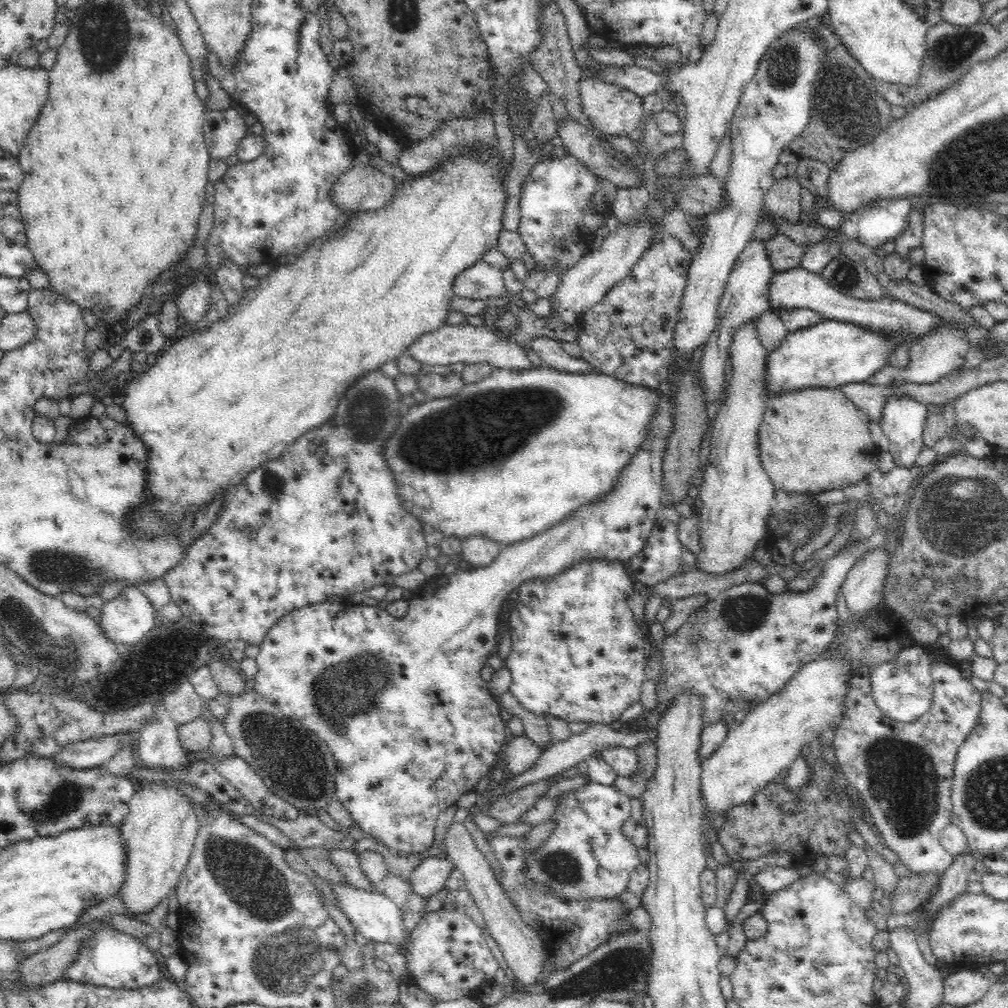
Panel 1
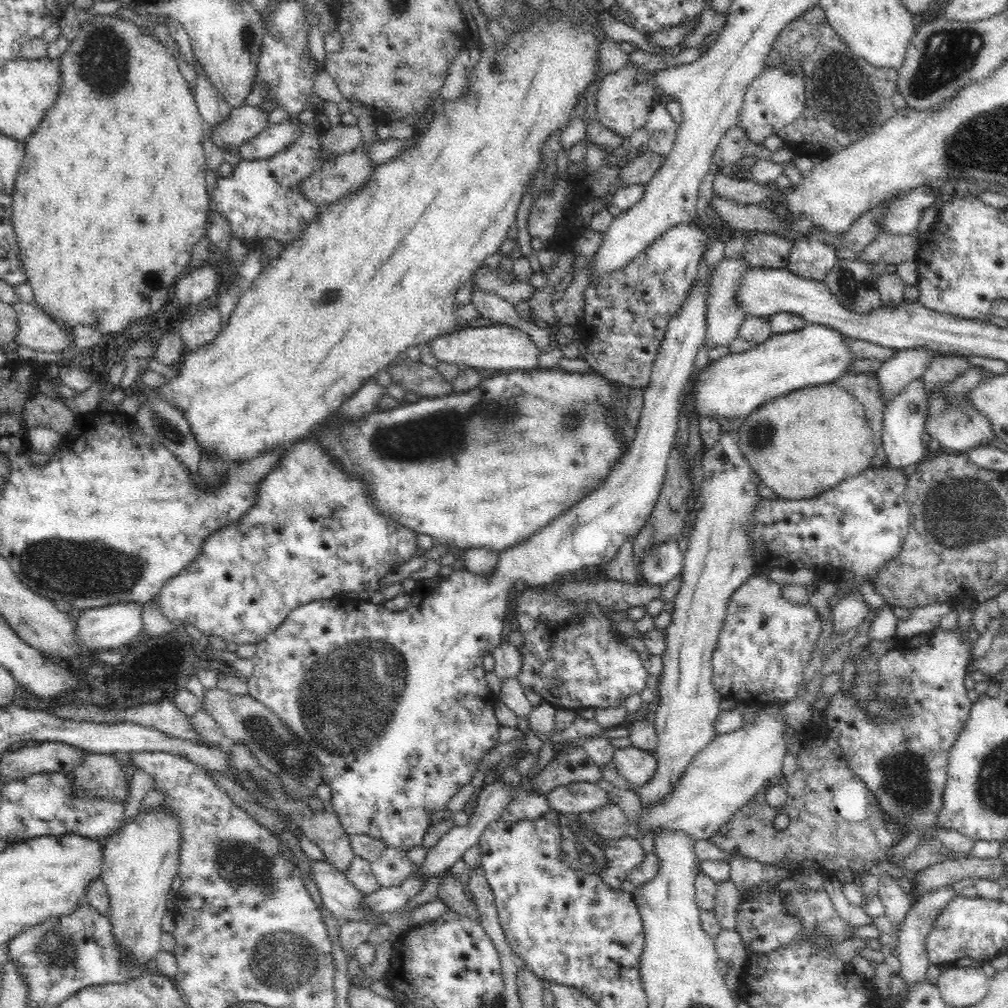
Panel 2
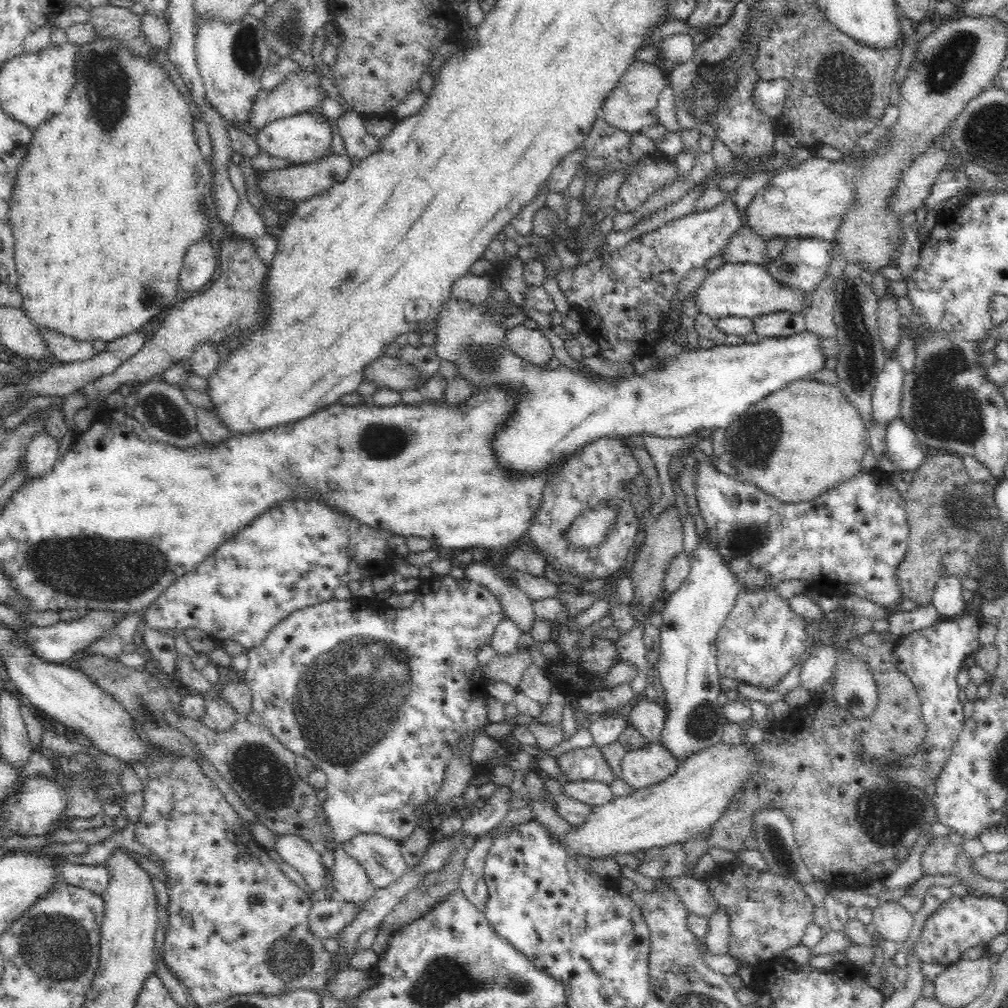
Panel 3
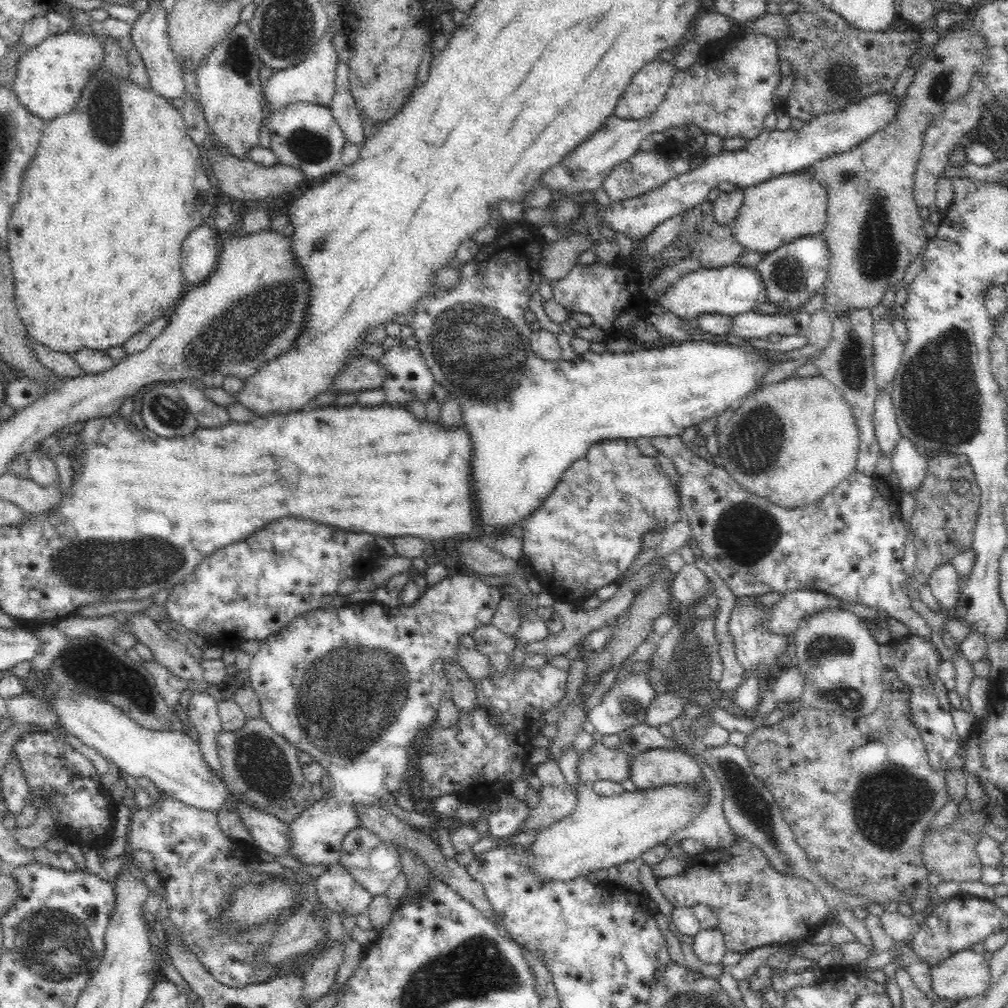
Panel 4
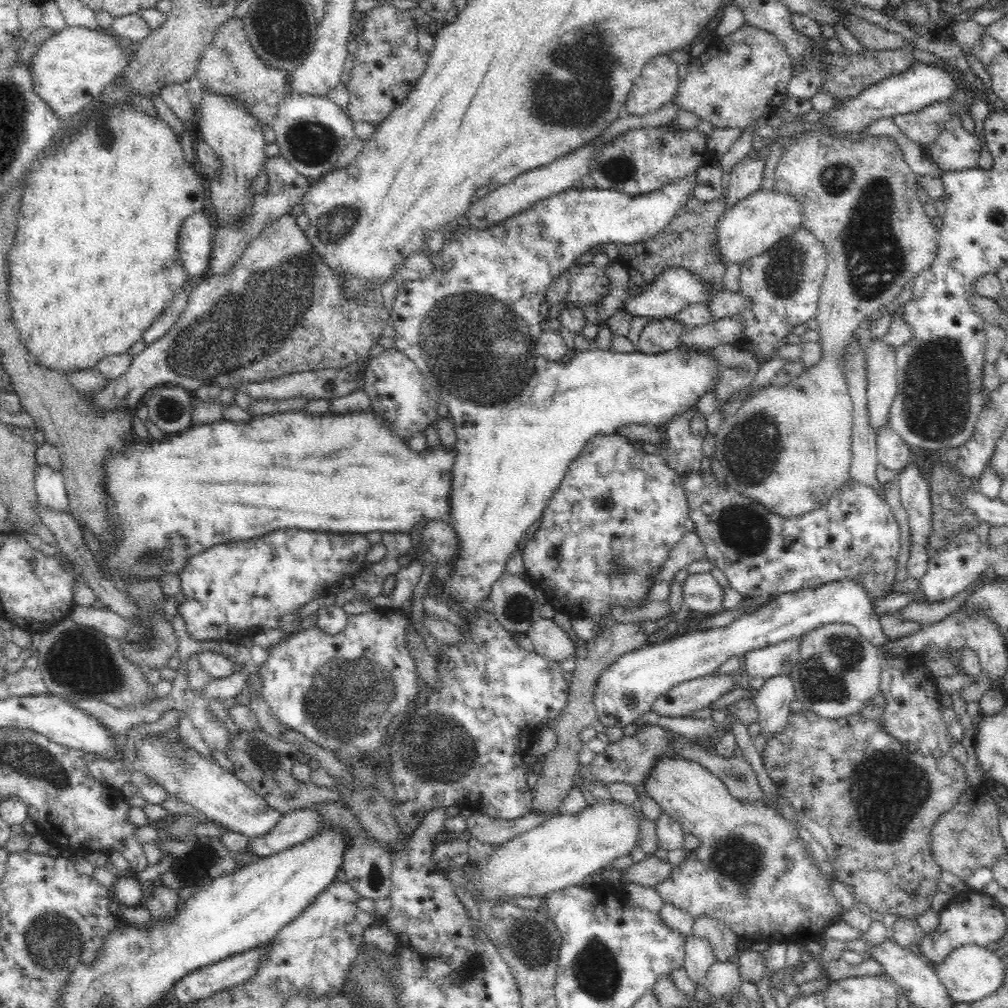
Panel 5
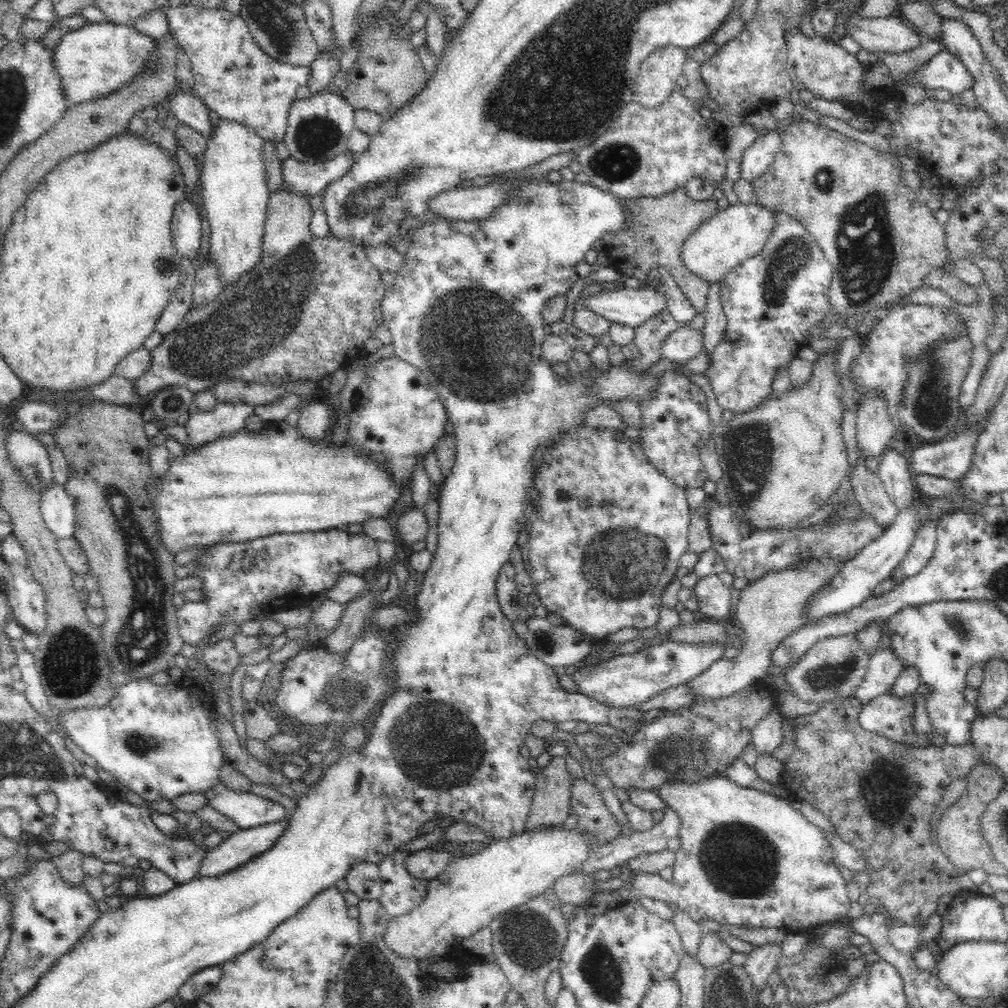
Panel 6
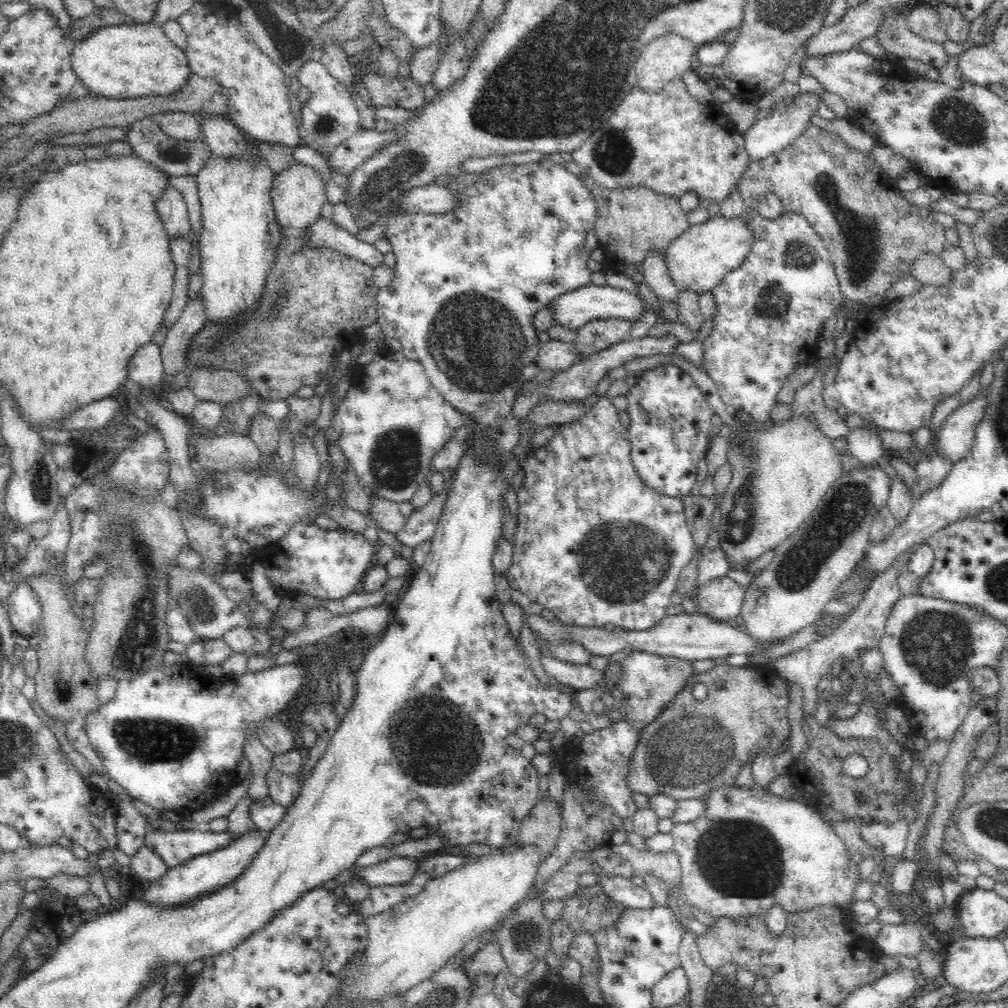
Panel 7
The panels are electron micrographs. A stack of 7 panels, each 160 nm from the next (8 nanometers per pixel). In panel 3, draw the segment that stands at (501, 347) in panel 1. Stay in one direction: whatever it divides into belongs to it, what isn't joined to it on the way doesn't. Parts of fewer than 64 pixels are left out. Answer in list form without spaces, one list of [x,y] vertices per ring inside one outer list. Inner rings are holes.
[[[516,325],[506,330],[504,345],[510,347],[514,355],[518,355],[526,363],[543,365],[554,357],[550,342],[538,329],[528,329],[524,325]]]

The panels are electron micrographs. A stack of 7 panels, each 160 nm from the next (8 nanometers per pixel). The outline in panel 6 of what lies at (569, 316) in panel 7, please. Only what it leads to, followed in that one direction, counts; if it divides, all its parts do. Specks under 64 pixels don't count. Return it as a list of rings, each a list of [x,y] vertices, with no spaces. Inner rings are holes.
[[[647,284],[635,289],[621,287],[619,290],[598,292],[589,296],[582,306],[610,322],[633,328],[667,310],[665,294]]]

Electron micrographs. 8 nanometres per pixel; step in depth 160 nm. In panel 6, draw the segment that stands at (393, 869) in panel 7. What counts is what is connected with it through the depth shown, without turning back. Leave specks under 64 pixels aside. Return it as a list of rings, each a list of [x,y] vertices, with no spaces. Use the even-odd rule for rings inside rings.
[[[428,847],[427,849],[416,851],[412,856],[408,856],[406,868],[416,878],[432,880],[442,874],[452,860],[456,860],[456,857],[449,852]]]

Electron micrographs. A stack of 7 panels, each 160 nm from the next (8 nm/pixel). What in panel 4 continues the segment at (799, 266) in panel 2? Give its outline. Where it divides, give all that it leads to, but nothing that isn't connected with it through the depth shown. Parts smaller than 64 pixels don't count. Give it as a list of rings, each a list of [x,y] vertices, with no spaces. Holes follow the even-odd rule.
[[[820,234],[796,238],[764,254],[754,267],[764,283],[767,300],[784,308],[779,314],[800,311],[800,304],[817,293],[828,278],[830,255],[826,239]]]

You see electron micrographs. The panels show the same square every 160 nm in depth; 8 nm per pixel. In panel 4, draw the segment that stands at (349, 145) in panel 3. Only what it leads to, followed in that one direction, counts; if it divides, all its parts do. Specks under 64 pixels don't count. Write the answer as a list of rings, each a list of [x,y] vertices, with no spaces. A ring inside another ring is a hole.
[[[347,61],[336,62],[334,72],[336,73],[336,90],[334,99],[332,99],[332,106],[330,106],[332,115],[335,122],[340,126],[348,144],[360,148],[366,144],[366,137],[364,137],[365,122],[360,117],[361,113],[358,111],[349,89]]]

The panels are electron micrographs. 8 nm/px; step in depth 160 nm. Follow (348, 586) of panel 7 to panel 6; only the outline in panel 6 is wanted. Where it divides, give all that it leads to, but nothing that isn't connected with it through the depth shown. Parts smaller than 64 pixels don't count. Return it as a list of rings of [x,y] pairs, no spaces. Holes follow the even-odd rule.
[[[331,528],[318,532],[276,533],[270,536],[246,540],[246,542],[216,543],[208,545],[194,560],[194,578],[201,580],[199,590],[206,592],[206,598],[200,602],[186,602],[177,610],[177,622],[182,639],[191,646],[197,647],[215,631],[231,623],[241,626],[256,619],[255,612],[262,612],[266,606],[288,606],[294,603],[298,607],[314,596],[324,594],[333,587],[338,574],[350,572],[362,575],[364,570],[379,564],[378,542],[364,533],[348,533],[344,528]]]

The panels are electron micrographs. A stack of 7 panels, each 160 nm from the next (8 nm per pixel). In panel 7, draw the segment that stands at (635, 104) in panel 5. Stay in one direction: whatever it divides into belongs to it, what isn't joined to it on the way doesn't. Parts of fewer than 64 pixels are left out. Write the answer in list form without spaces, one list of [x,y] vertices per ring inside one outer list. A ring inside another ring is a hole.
[[[678,34],[656,37],[636,59],[637,86],[647,94],[659,93],[667,82],[694,68],[696,50],[697,44]]]

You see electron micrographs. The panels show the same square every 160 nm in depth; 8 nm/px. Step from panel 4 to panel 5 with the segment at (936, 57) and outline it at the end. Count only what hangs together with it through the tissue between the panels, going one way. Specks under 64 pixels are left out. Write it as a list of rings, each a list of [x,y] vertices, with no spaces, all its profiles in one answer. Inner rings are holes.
[[[806,132],[806,136],[800,136],[798,142],[790,142],[788,148],[783,150],[780,162],[776,166],[776,184],[775,189],[784,194],[791,194],[798,202],[801,202],[803,208],[803,227],[805,230],[814,234],[814,237],[824,244],[827,252],[827,266],[824,282],[820,288],[820,296],[818,298],[817,312],[815,314],[818,323],[818,332],[821,342],[821,359],[806,368],[806,372],[796,378],[790,378],[788,382],[780,386],[768,385],[760,388],[747,398],[744,404],[732,416],[724,419],[715,432],[715,456],[721,464],[725,482],[732,490],[751,497],[760,502],[774,514],[779,514],[784,518],[790,516],[800,516],[811,510],[824,507],[825,502],[835,490],[840,488],[846,480],[850,479],[849,468],[851,467],[852,458],[852,423],[853,423],[853,404],[848,394],[848,385],[846,385],[844,370],[844,348],[848,344],[848,338],[852,336],[852,332],[860,326],[865,318],[878,315],[878,309],[882,306],[888,306],[896,294],[902,290],[904,284],[910,284],[912,278],[916,278],[922,270],[926,270],[934,259],[937,252],[938,230],[934,226],[933,218],[928,217],[924,211],[923,201],[916,195],[916,188],[921,179],[912,172],[908,164],[906,164],[900,145],[897,141],[889,136],[871,136],[865,134],[862,138],[840,140],[831,136],[825,136],[821,132]]]

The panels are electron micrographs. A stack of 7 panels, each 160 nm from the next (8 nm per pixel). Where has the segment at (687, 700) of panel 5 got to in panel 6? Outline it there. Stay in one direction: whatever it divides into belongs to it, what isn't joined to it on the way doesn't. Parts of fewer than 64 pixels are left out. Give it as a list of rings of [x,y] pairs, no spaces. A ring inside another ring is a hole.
[[[824,557],[821,561],[814,559],[797,569],[766,574],[754,584],[748,584],[741,590],[740,600],[732,609],[735,613],[734,623],[739,625],[740,630],[744,630],[747,639],[739,647],[739,653],[734,659],[716,662],[688,681],[688,691],[696,697],[724,698],[744,690],[752,683],[763,682],[766,670],[771,665],[772,652],[784,638],[807,624],[803,613],[811,597],[838,573],[839,567],[832,559]]]

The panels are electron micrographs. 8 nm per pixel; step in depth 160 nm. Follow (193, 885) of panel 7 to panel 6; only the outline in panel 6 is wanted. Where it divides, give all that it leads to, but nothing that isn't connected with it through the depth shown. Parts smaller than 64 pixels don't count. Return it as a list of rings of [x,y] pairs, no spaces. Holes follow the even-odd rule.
[[[289,818],[229,833],[207,852],[196,877],[222,876],[270,850],[288,828]]]

